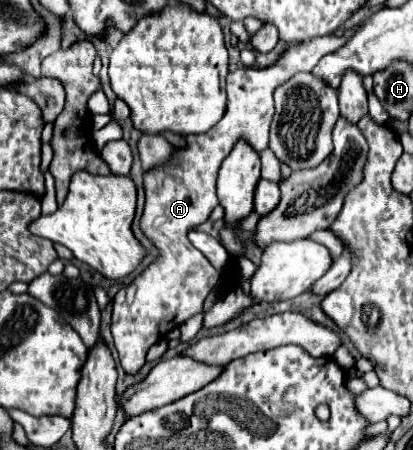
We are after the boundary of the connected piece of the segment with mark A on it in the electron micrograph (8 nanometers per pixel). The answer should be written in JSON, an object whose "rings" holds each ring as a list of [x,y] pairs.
{"rings":[[[347,30],[345,36],[341,36],[341,38],[337,38],[333,34],[317,36],[307,42],[301,42],[301,44],[291,44],[271,66],[239,68],[235,72],[229,72],[227,74],[227,112],[225,112],[223,120],[219,120],[219,124],[215,124],[215,128],[211,128],[211,132],[205,132],[203,136],[187,136],[187,148],[177,150],[179,160],[175,160],[177,162],[175,168],[155,168],[155,172],[145,172],[147,202],[145,202],[145,210],[143,210],[143,218],[141,218],[141,228],[157,244],[157,248],[161,250],[161,256],[145,272],[141,272],[129,286],[121,288],[113,298],[111,332],[115,338],[115,348],[119,352],[121,366],[127,374],[137,374],[143,368],[147,350],[155,342],[165,338],[167,332],[181,326],[191,316],[203,312],[205,298],[219,282],[219,272],[209,264],[209,260],[197,248],[191,246],[191,242],[187,240],[187,232],[193,226],[199,226],[201,222],[205,222],[209,218],[211,210],[219,204],[217,194],[215,194],[215,182],[217,182],[217,172],[221,168],[221,162],[229,156],[229,152],[233,150],[233,146],[239,140],[245,140],[251,148],[255,148],[255,152],[265,150],[267,142],[269,142],[269,124],[271,124],[273,112],[275,112],[275,106],[273,106],[275,88],[285,84],[297,72],[311,72],[311,68],[325,54],[331,54],[337,48],[341,48],[345,44],[347,36],[351,36],[351,30]]]}

